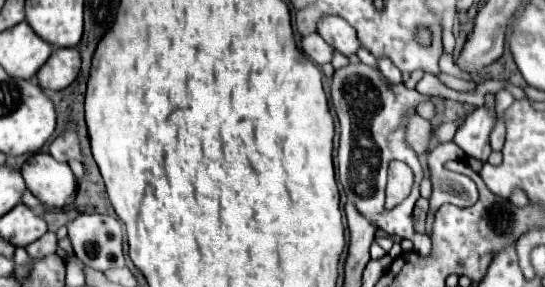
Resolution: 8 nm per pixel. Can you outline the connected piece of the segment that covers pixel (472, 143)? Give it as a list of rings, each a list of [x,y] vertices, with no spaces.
[[[484,103],[480,107],[476,107],[464,121],[464,125],[456,131],[454,135],[454,143],[468,155],[468,157],[476,157],[480,161],[486,163],[488,155],[490,155],[490,143],[488,137],[494,129],[496,117],[490,111],[490,107]]]

